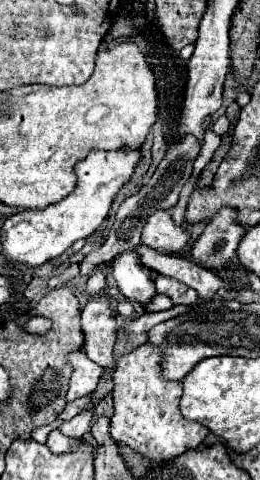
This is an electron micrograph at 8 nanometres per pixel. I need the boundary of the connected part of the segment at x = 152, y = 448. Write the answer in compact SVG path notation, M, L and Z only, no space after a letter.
M142 343L130 353L118 359L114 373L114 415L112 415L112 437L118 443L124 443L144 455L150 461L164 461L182 455L188 449L200 447L208 429L198 423L182 417L178 411L178 387L182 383L162 377L162 349L154 343Z

